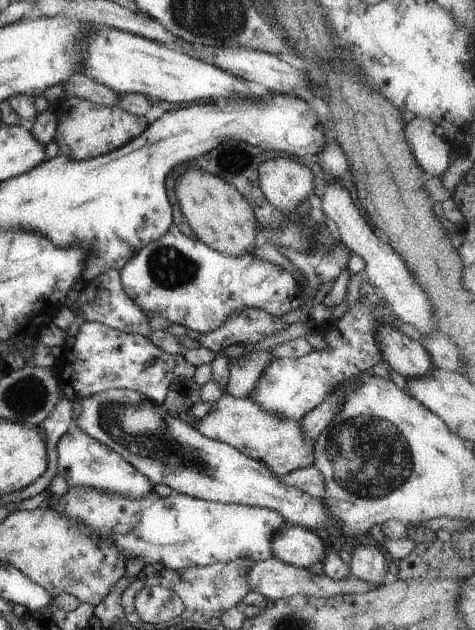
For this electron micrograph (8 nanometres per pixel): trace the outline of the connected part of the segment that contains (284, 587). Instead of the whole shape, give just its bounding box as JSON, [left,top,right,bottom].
[248,557,378,600]

